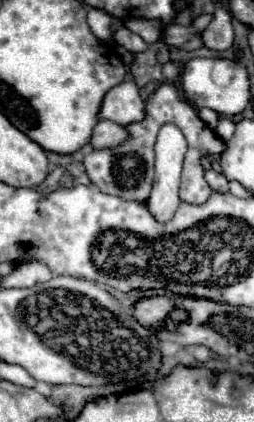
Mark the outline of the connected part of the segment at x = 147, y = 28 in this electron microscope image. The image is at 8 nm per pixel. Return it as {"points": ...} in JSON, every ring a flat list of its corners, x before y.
{"points":[[137,18,137,20,127,20,127,28,135,34,139,34,147,44,153,44,161,38,161,32,163,32,163,24,159,20,143,20,143,18]]}

